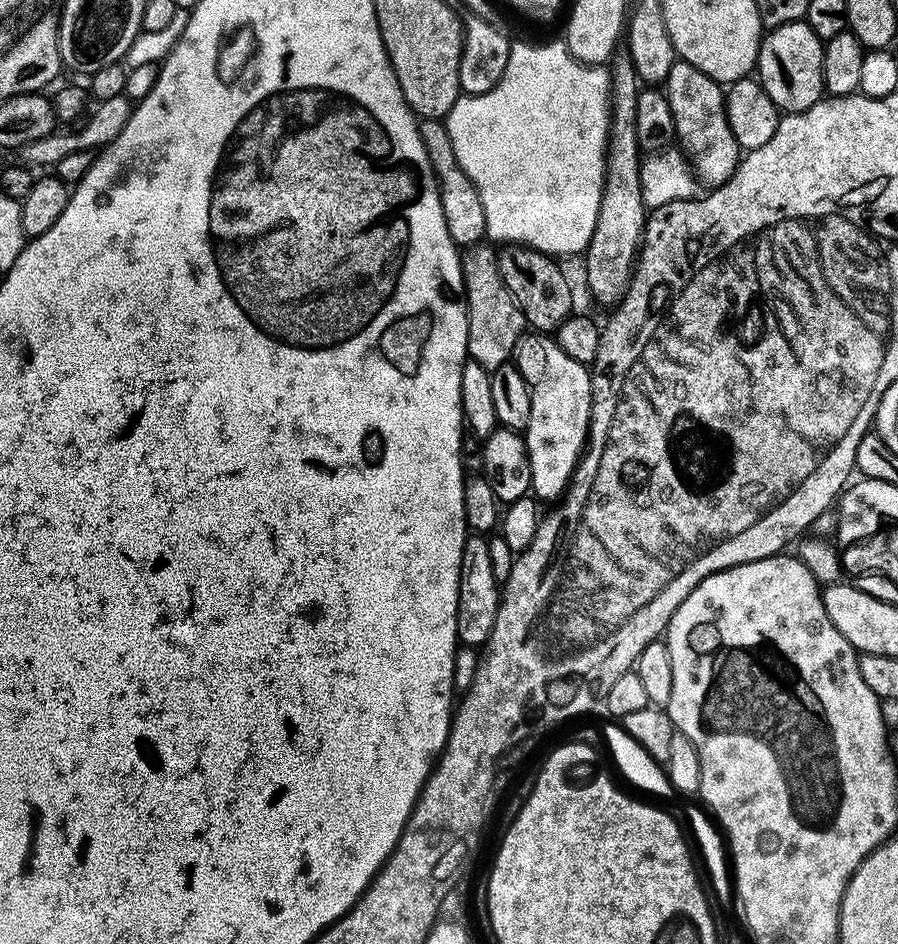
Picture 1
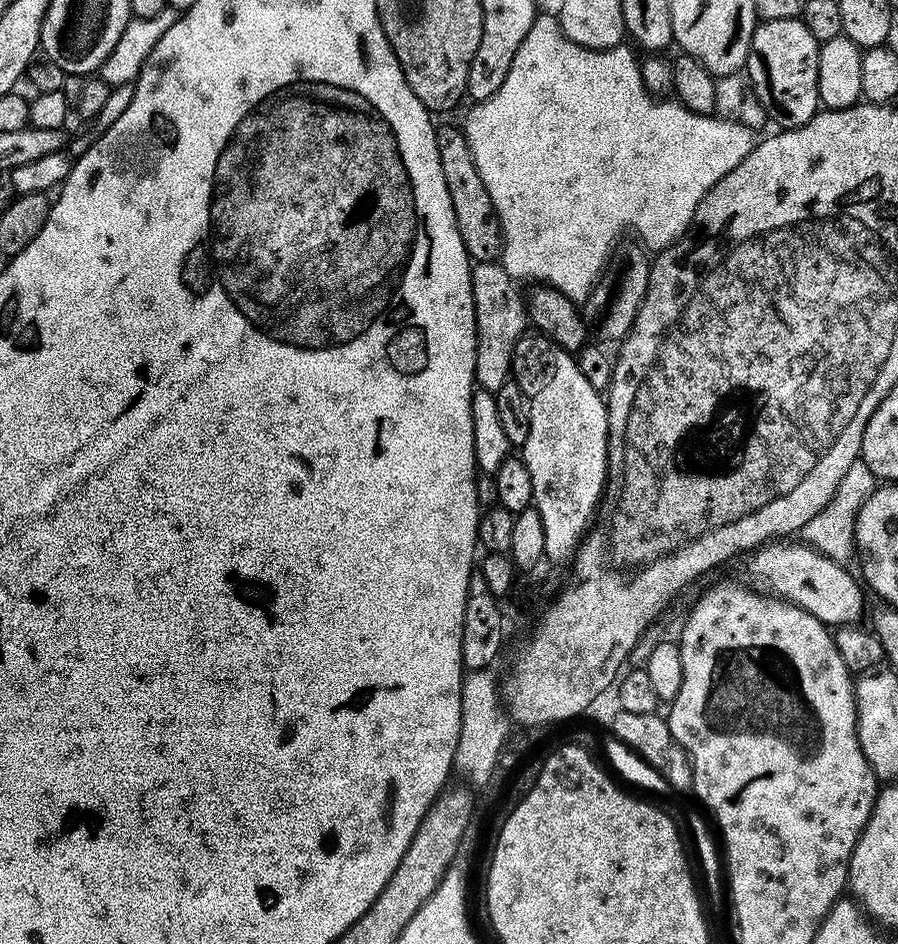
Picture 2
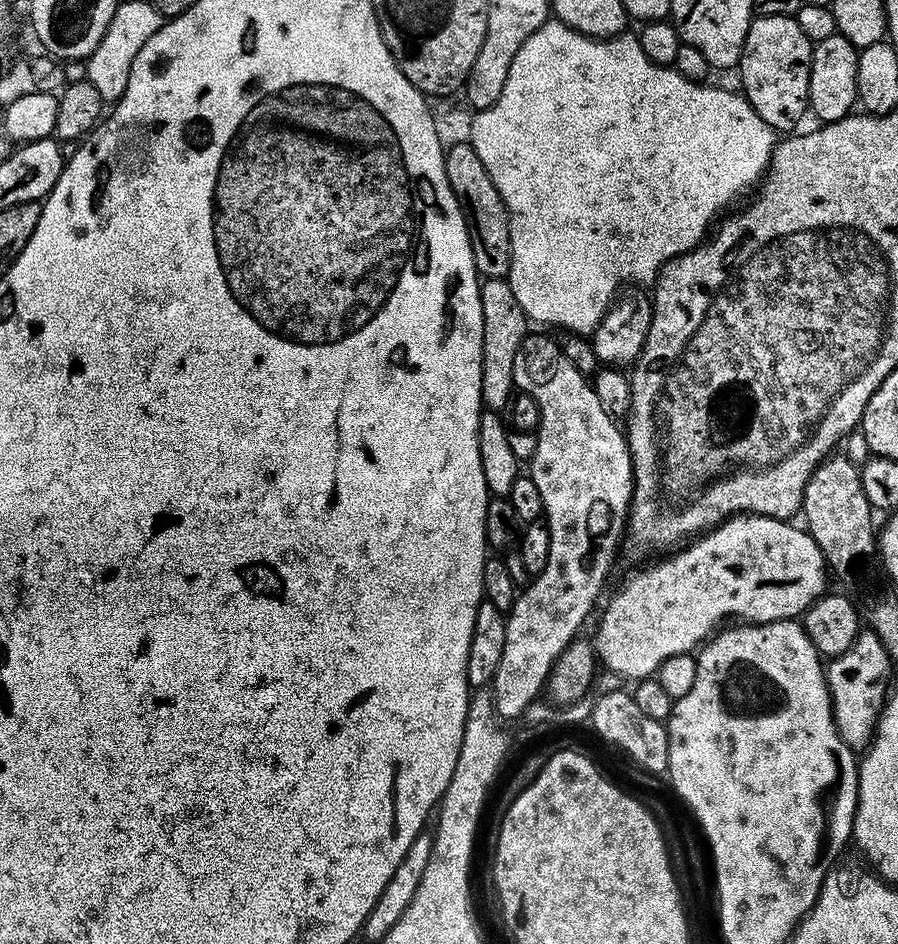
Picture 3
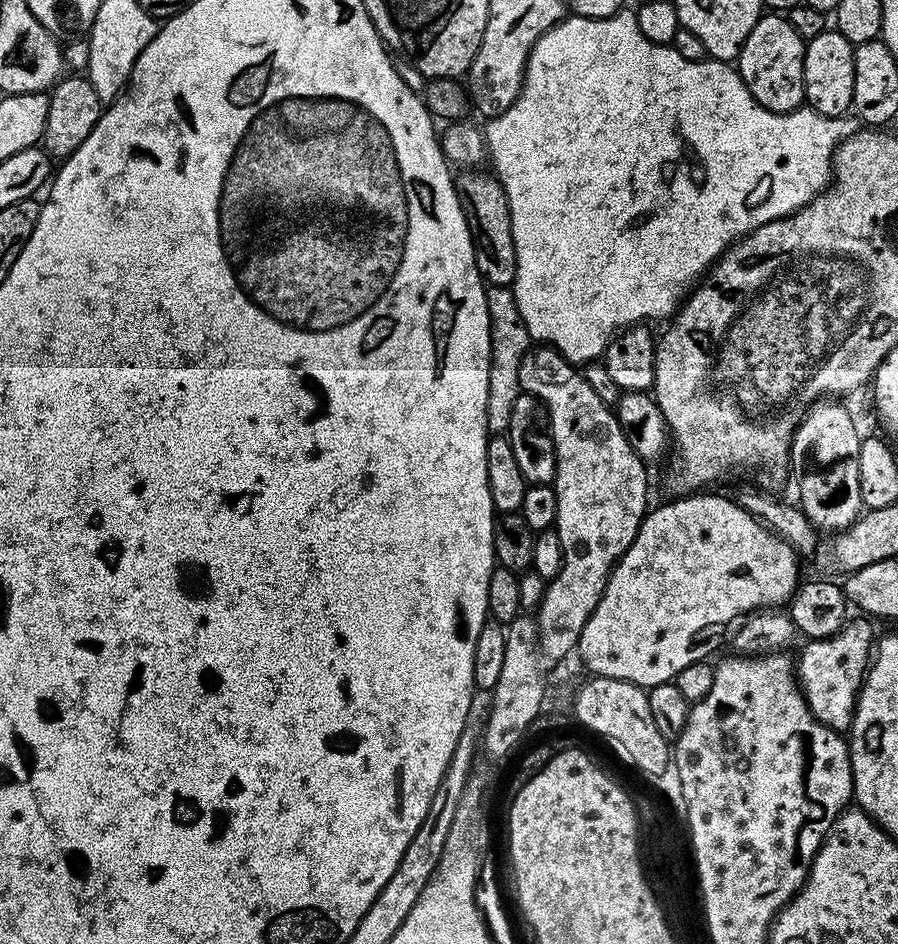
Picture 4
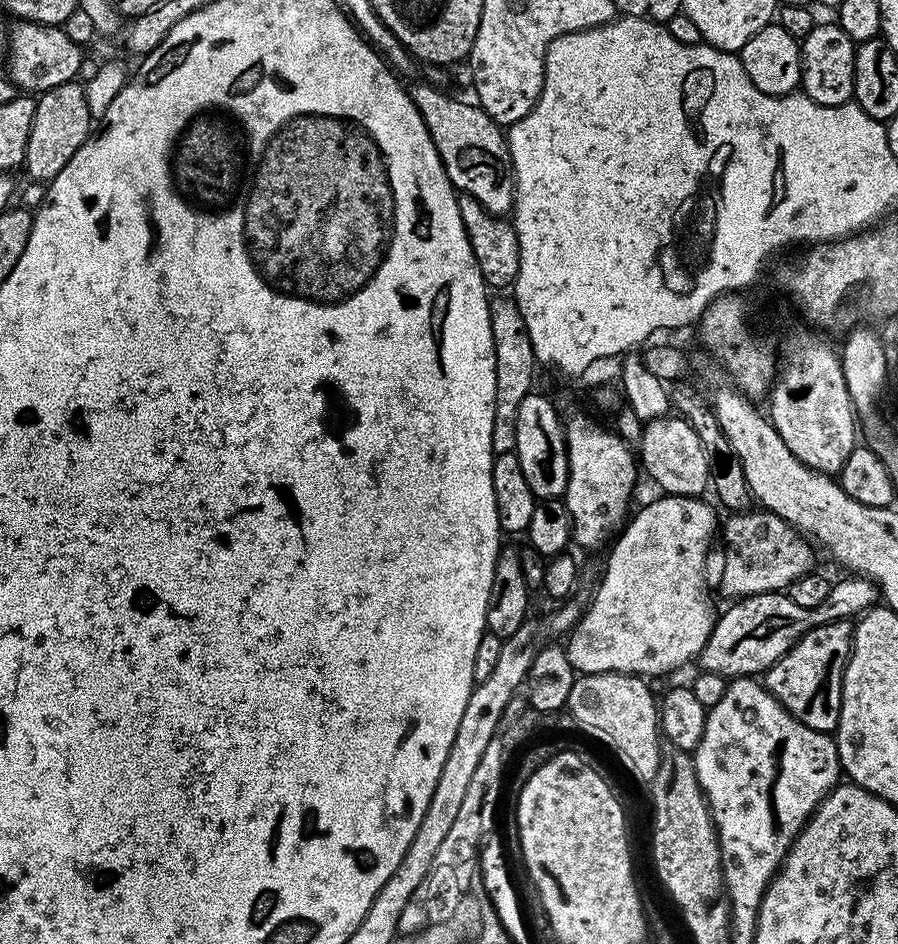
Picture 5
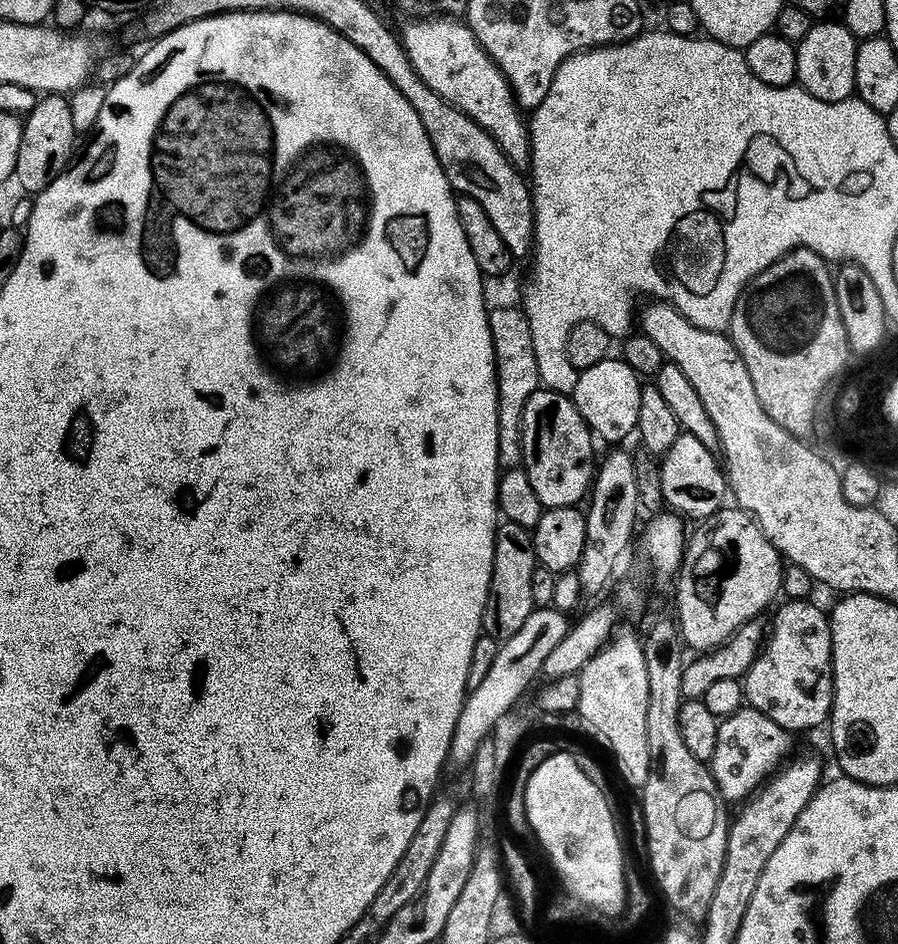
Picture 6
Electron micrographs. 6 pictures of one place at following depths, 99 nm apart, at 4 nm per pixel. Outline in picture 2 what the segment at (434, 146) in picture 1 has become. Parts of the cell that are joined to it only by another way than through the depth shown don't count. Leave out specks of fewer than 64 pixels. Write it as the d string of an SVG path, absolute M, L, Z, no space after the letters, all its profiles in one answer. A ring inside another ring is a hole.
M440 126L436 129L436 143L440 145L442 178L446 178L446 190L450 190L450 202L454 206L454 218L458 234L462 234L465 250L476 262L499 261L500 253L504 250L504 232L500 229L500 219L490 202L490 194L486 194L486 182L482 182L482 174L478 174L474 154L470 154L468 139L459 127Z

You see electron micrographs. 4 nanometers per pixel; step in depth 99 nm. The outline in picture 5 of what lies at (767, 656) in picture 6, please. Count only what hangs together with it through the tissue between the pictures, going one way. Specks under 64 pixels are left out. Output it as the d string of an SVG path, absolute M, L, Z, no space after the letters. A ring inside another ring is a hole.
M851 619L818 624L811 628L776 665L763 673L762 683L779 704L810 730L835 733L842 710L842 682L852 652Z

